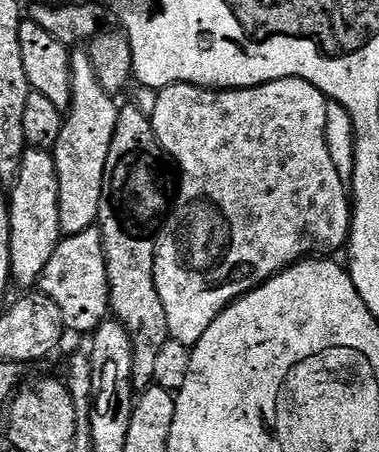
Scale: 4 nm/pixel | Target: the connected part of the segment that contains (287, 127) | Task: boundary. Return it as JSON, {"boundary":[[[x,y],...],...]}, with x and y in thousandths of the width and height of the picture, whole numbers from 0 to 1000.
{"boundary":[[[749,173],[747,177],[726,177],[723,181],[697,181],[691,190],[660,190],[654,199],[546,199],[538,190],[507,190],[491,181],[467,181],[456,190],[438,190],[433,199],[412,210],[414,228],[398,241],[398,263],[404,272],[404,290],[420,310],[420,319],[433,327],[435,338],[462,361],[464,374],[472,378],[472,418],[462,429],[462,454],[454,458],[451,471],[441,485],[441,527],[446,518],[446,544],[435,540],[417,542],[414,564],[409,566],[409,637],[420,637],[420,664],[430,664],[430,690],[441,690],[441,726],[446,728],[449,750],[475,757],[493,768],[507,770],[536,743],[536,735],[546,735],[546,726],[557,726],[557,717],[580,699],[591,686],[604,679],[628,659],[639,659],[644,650],[657,650],[675,642],[681,633],[707,624],[712,615],[739,606],[755,597],[760,588],[776,588],[778,582],[813,573],[818,566],[868,566],[876,553],[889,553],[913,542],[921,533],[921,502],[926,498],[926,438],[916,427],[916,403],[894,389],[894,381],[884,372],[884,354],[873,354],[873,336],[863,336],[863,239],[868,226],[855,208],[850,208],[839,190],[823,190],[810,177],[797,173]]]}

